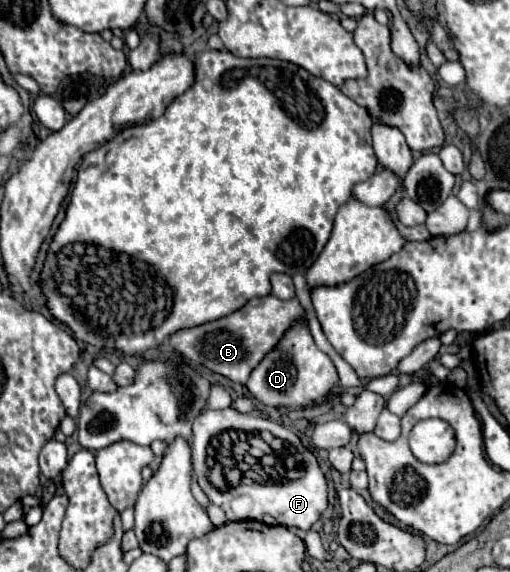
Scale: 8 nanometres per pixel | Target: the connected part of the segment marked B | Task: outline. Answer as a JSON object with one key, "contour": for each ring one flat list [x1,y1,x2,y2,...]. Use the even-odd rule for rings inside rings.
{"contour":[[254,297,236,313,174,333,168,341,170,345,188,361,196,365,204,365,210,371,224,375,232,383,244,385,252,373,252,369,276,347,280,335,292,327,292,323,306,321,306,311,300,301,294,297,290,301,282,301,278,297]]}

